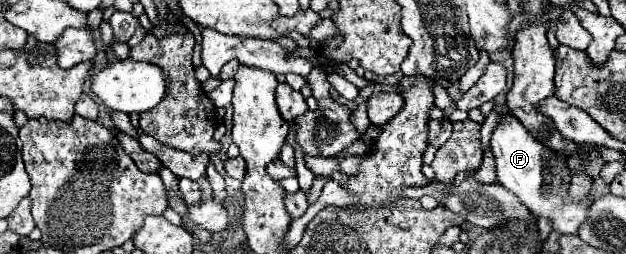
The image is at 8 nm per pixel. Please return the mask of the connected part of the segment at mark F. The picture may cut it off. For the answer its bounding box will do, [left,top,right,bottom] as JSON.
[489,113,593,235]

